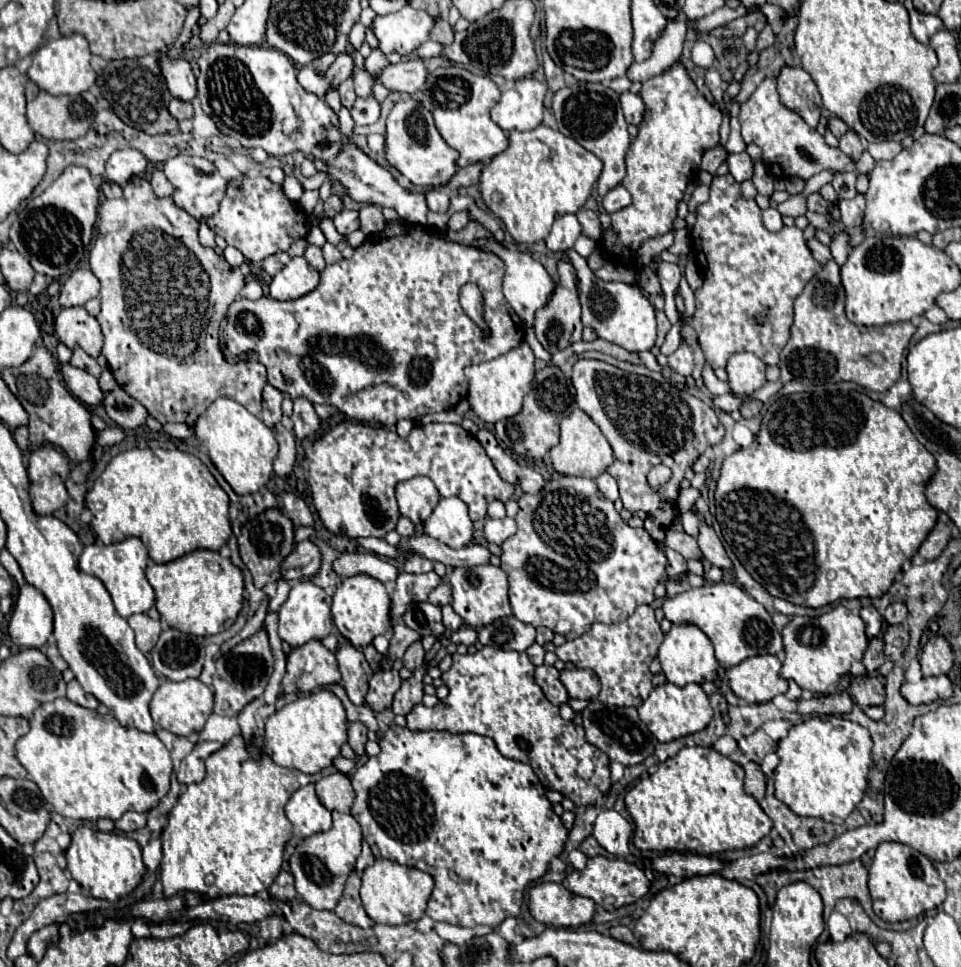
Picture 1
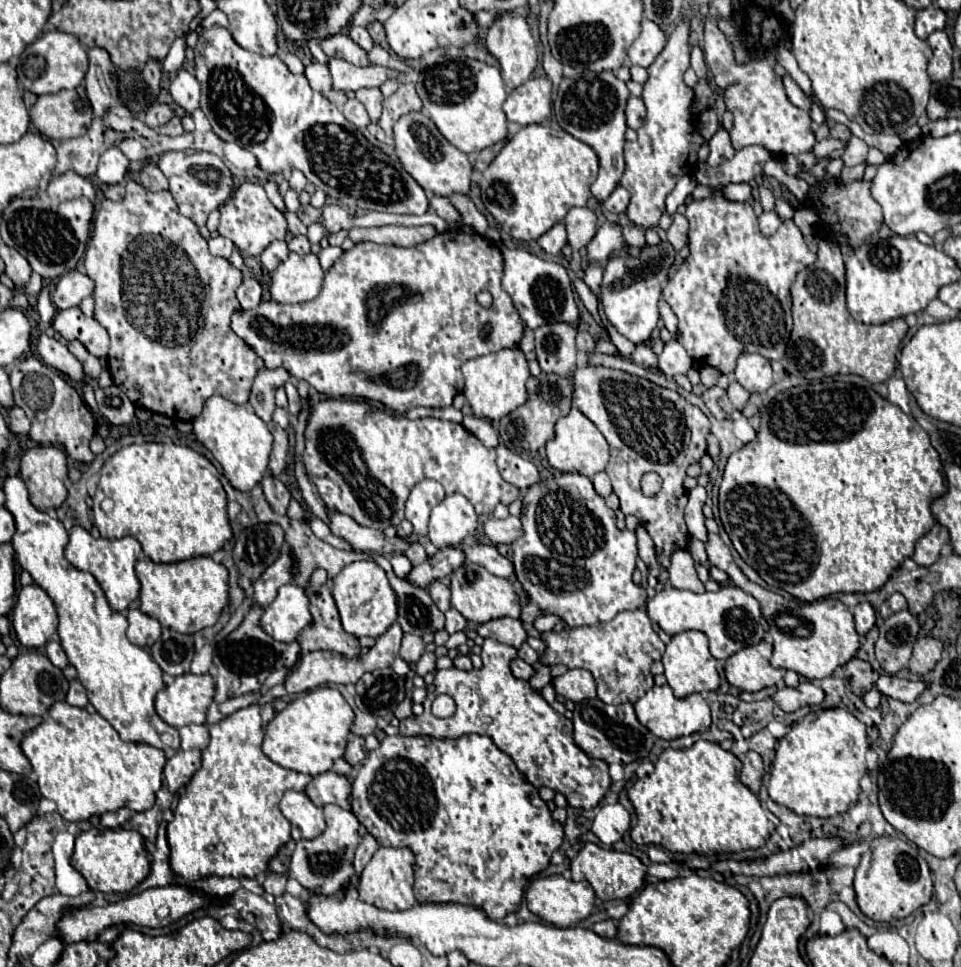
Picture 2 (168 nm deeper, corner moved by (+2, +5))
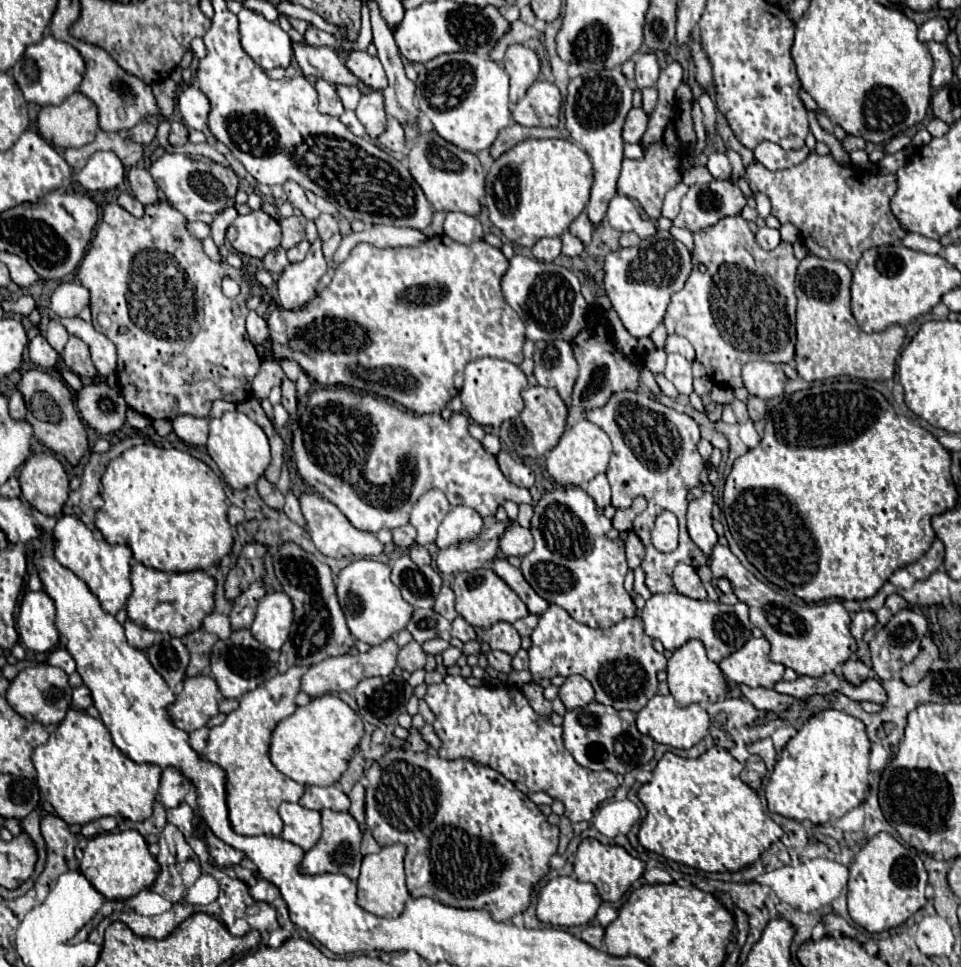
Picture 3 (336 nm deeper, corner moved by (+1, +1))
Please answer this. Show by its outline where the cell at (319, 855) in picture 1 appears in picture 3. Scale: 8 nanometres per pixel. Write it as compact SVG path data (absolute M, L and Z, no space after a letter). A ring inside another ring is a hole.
M322 810L320 814L322 814L322 836L316 842L316 846L306 852L302 860L302 870L308 874L336 872L336 874L346 874L350 880L356 880L360 872L360 862L362 862L362 854L360 854L362 832L358 822L348 812Z

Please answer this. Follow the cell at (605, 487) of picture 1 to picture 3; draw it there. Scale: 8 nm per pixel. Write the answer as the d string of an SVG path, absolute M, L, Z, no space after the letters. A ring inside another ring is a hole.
M598 474L596 478L592 478L586 486L586 492L596 502L596 506L600 506L600 508L610 506L610 484L608 484L606 474Z

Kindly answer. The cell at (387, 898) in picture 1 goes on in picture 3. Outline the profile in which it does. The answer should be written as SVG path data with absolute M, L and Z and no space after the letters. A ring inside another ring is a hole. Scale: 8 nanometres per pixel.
M392 844L392 846L384 846L376 854L364 856L360 876L356 880L360 908L384 918L398 918L402 914L404 904L410 898L406 890L406 880L404 880L404 854L406 854L406 848L402 844Z

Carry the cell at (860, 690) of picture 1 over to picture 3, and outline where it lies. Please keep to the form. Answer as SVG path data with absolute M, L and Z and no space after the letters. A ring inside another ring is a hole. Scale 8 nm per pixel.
M850 658L848 662L842 664L842 672L844 672L844 678L846 678L848 682L860 684L860 682L864 682L864 680L868 678L870 668L868 668L864 662L860 662L858 658Z

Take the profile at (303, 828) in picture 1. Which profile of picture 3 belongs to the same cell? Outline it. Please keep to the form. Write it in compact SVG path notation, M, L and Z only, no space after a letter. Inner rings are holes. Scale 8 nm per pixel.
M282 802L280 804L280 818L284 822L284 830L282 830L282 838L298 844L304 850L310 850L320 834L322 834L322 826L320 826L320 812L308 810L300 804L292 804L292 802Z

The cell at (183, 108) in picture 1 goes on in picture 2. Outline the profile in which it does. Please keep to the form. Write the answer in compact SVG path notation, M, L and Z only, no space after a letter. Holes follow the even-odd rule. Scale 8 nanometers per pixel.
M157 102L157 104L153 104L153 106L147 110L145 124L151 126L151 128L157 128L157 126L169 122L173 116L175 116L175 110L173 110L169 104L165 104L165 102Z

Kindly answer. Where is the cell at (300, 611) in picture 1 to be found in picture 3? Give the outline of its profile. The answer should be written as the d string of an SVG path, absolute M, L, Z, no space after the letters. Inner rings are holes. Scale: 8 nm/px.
M281 591L268 593L256 606L250 634L270 650L280 650L292 628L292 602Z

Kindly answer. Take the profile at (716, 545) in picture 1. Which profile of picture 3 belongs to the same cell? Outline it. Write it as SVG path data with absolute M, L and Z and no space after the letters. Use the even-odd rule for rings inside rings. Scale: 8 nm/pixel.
M716 544L712 550L710 570L714 578L726 578L732 584L734 594L740 602L750 608L750 622L762 630L766 640L772 644L770 658L786 668L792 668L800 676L820 678L844 664L856 652L856 640L850 634L850 616L840 602L804 604L788 600L786 596L760 582L742 562L730 552L728 546Z

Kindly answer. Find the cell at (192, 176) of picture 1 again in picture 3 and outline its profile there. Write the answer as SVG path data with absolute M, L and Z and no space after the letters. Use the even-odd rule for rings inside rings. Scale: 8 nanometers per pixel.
M166 152L162 158L158 158L150 166L150 174L156 182L158 196L164 202L168 202L174 210L184 214L184 218L188 222L198 220L198 222L204 222L210 226L218 212L222 212L228 206L234 206L238 176L232 170L228 170L226 166L222 166L206 156Z

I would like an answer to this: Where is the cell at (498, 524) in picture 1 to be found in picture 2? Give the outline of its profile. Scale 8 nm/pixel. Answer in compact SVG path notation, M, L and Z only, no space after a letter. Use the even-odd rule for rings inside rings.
M507 516L503 520L497 518L489 518L483 526L487 538L493 544L511 544L515 538L519 538L523 534L521 530L521 522L515 516Z

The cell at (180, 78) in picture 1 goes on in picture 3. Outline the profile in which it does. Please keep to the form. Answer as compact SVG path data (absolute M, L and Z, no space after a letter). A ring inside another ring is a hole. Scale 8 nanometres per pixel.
M188 86L178 96L178 108L180 108L182 120L184 120L184 124L188 128L192 128L192 130L206 130L210 102L208 102L206 94L198 86Z

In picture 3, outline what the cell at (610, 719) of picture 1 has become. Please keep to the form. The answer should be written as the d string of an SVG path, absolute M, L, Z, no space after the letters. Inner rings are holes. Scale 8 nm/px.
M598 702L566 712L562 722L562 738L574 760L588 770L612 770L626 774L634 768L648 764L654 756L654 740L644 736L636 728L636 718L630 710L614 710Z

